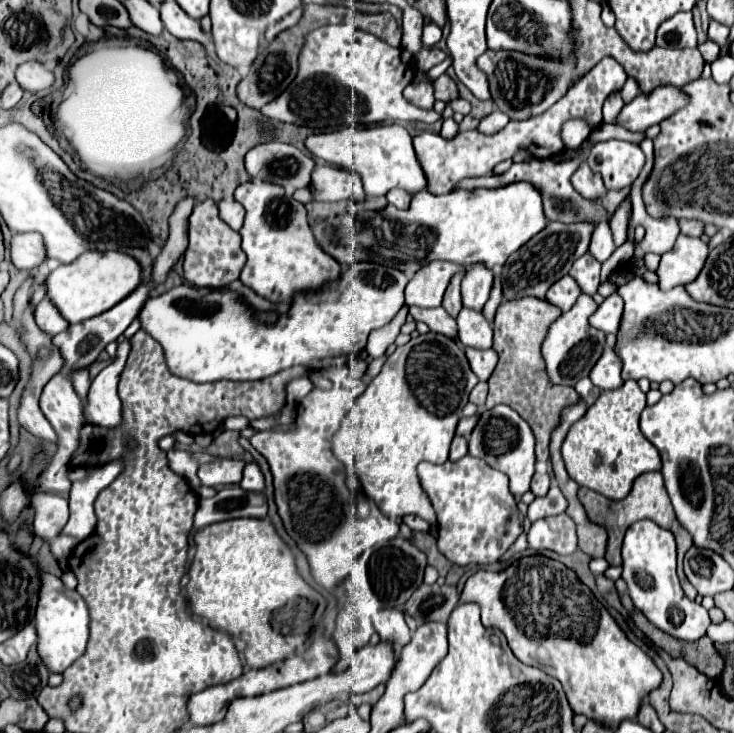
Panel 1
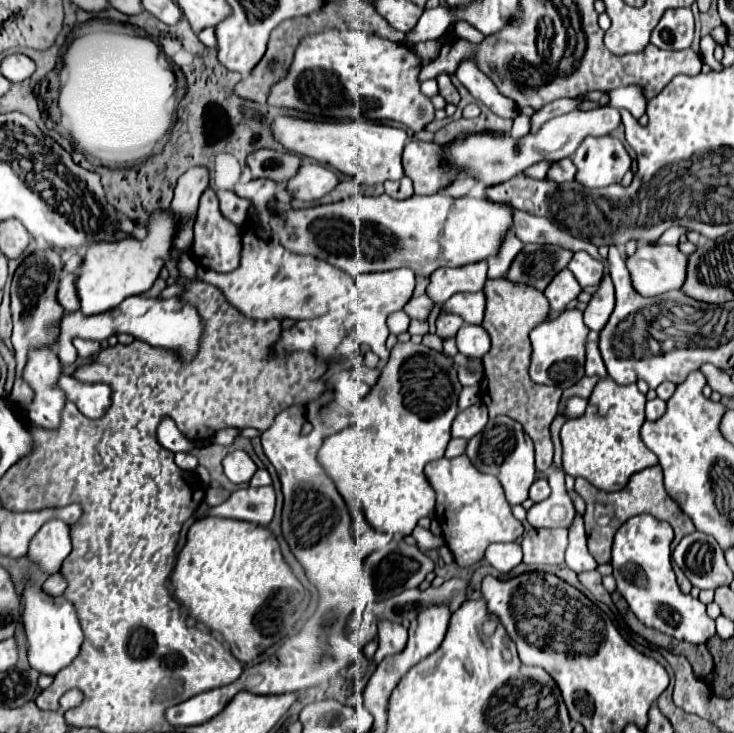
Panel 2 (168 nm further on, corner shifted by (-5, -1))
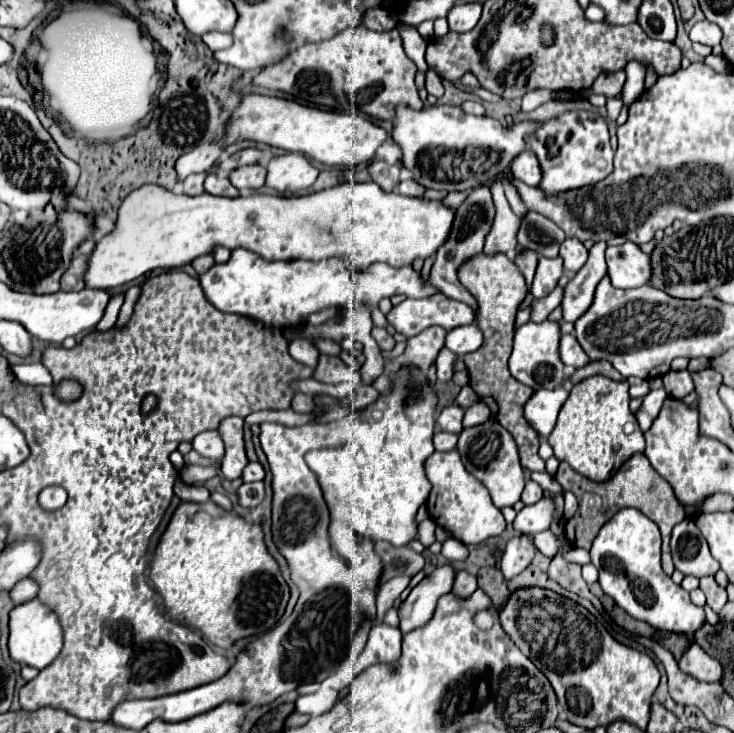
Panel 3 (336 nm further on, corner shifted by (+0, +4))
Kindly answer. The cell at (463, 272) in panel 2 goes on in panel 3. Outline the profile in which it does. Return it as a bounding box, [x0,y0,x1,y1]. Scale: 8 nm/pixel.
[430,183,496,313]

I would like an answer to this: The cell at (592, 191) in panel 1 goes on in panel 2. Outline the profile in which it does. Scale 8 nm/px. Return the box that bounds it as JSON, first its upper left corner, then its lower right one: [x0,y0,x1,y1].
[547,158,577,184]

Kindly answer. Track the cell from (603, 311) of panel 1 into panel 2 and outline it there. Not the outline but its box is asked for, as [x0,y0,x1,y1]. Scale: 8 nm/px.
[585,276,615,332]

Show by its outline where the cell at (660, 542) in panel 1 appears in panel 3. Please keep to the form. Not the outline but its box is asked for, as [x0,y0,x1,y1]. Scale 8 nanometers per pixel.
[590,509,704,635]

